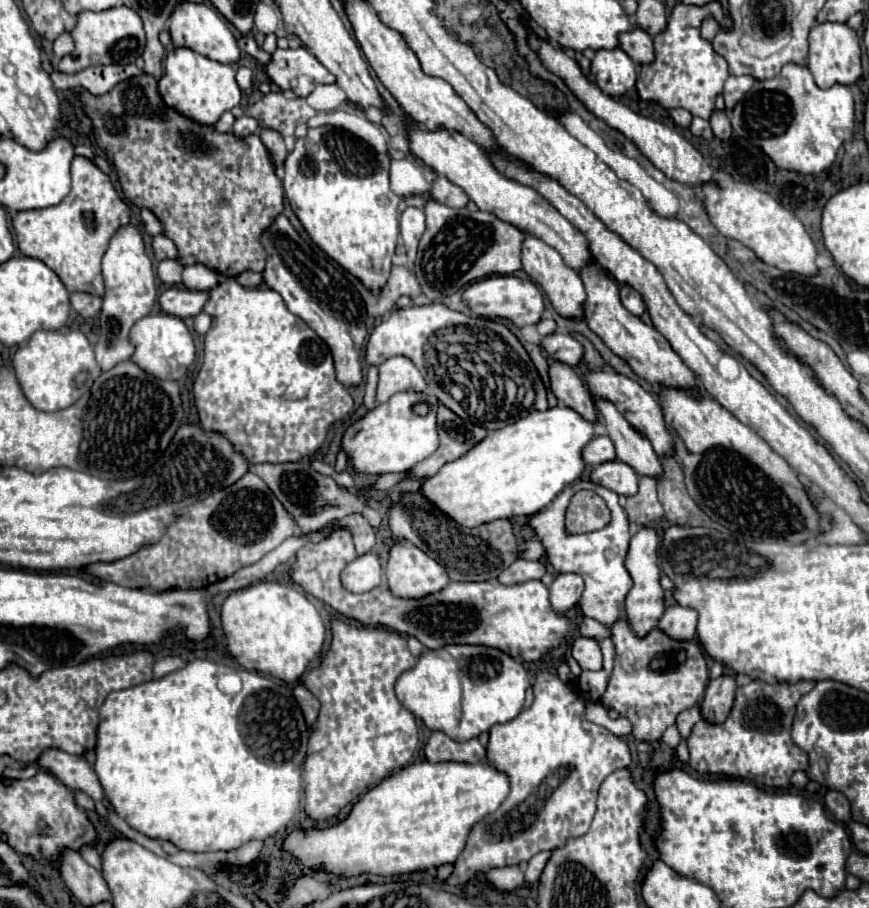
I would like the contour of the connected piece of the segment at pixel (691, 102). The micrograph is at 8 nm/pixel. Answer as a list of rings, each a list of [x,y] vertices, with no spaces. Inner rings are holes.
[[[677,3],[669,17],[669,25],[663,33],[653,37],[655,43],[655,61],[651,65],[641,65],[635,88],[643,101],[655,101],[663,109],[683,107],[697,117],[709,119],[715,111],[715,99],[723,89],[725,79],[729,77],[727,61],[713,51],[711,43],[699,35],[699,21],[715,17],[721,11],[721,5],[709,3],[703,7]]]

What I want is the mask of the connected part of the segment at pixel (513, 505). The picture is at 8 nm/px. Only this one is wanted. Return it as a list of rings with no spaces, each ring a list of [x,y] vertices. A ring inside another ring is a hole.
[[[557,405],[547,411],[531,411],[527,417],[507,427],[487,433],[487,437],[471,447],[465,455],[449,461],[447,465],[443,465],[443,469],[439,469],[439,473],[425,479],[419,491],[441,513],[463,527],[477,527],[509,517],[531,517],[545,509],[563,491],[563,487],[579,479],[585,467],[581,461],[581,449],[587,445],[587,441],[595,437],[593,429],[595,423],[583,421],[583,417],[579,417],[573,409],[565,405]]]

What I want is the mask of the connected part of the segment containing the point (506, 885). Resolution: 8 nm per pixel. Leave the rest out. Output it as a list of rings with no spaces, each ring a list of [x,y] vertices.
[[[499,867],[499,869],[491,869],[487,873],[487,881],[495,889],[513,891],[523,885],[523,873],[519,871],[519,867]]]

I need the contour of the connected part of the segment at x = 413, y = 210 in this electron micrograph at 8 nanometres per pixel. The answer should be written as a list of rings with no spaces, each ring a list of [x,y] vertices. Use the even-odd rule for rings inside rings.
[[[407,207],[401,217],[399,217],[399,229],[401,229],[401,239],[407,249],[407,257],[413,263],[415,253],[417,253],[417,243],[419,237],[423,235],[425,221],[423,221],[423,211],[417,207]]]

